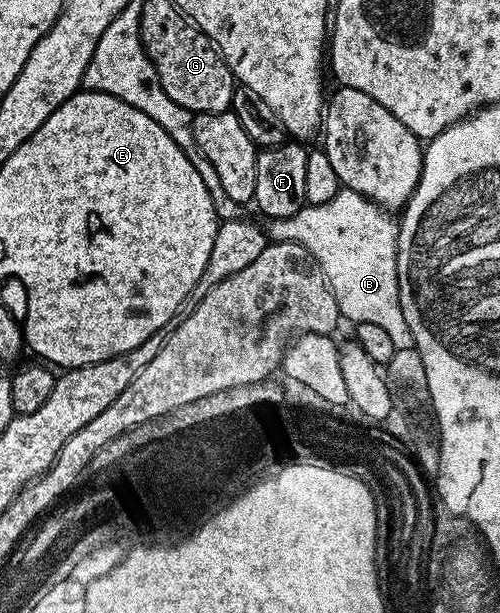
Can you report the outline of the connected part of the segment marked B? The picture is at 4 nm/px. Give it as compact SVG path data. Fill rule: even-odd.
M340 189L325 205L307 203L293 217L272 219L266 224L272 243L301 245L317 261L337 297L339 314L348 324L368 323L378 327L393 340L396 352L411 351L415 338L401 313L397 281L397 241L399 228L391 220L392 212L365 198L361 193Z

